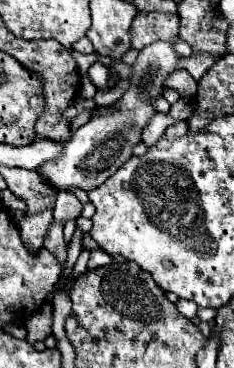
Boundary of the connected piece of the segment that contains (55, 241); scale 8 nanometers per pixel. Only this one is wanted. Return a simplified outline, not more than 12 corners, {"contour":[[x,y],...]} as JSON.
{"contour":[[53,221],[45,235],[45,249],[65,263],[67,247],[63,223]]}

